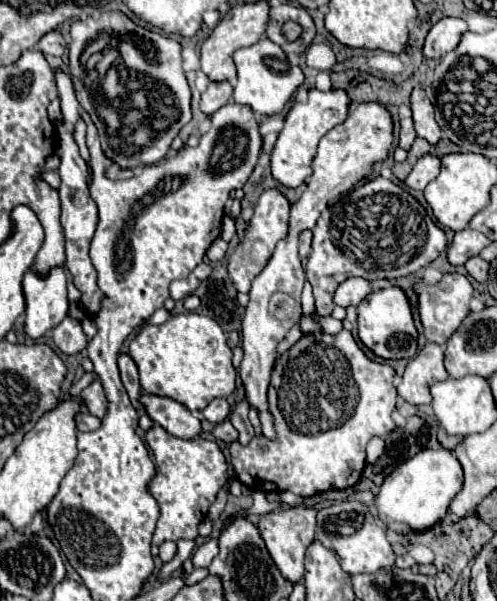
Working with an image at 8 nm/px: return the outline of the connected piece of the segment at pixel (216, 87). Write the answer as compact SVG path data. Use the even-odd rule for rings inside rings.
M214 81L210 83L210 87L202 93L202 101L200 101L200 109L206 115L212 115L214 111L218 111L222 105L232 101L232 85L228 81Z

